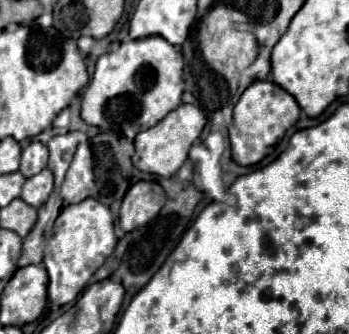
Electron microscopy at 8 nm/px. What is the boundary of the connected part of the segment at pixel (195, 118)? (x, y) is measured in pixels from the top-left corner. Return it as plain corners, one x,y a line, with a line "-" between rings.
181,104
177,110
169,112
157,126
143,130
135,136
135,153
132,156
134,166
143,172
171,178
187,160
187,152
195,138
199,138
205,126
205,113
200,106

